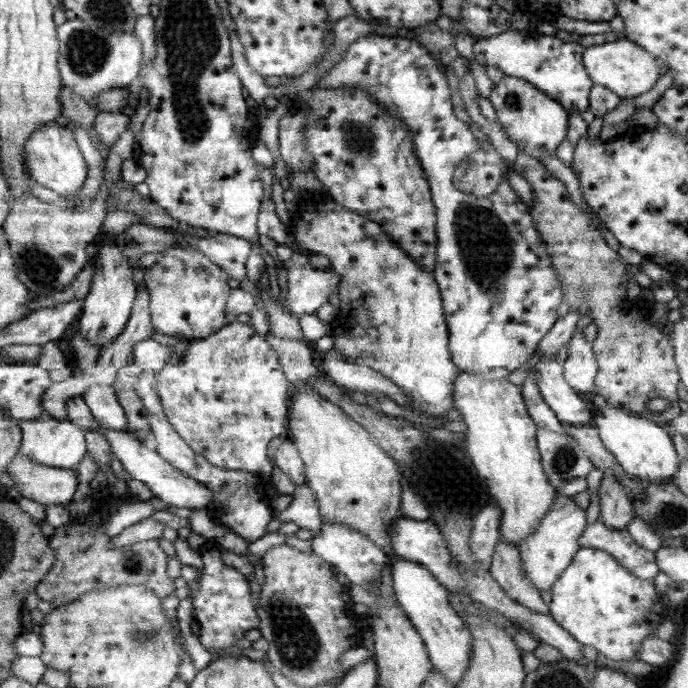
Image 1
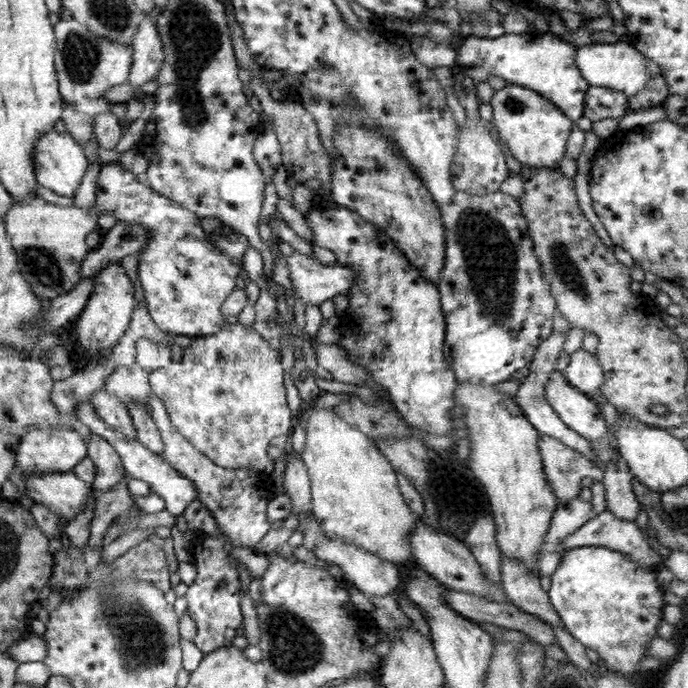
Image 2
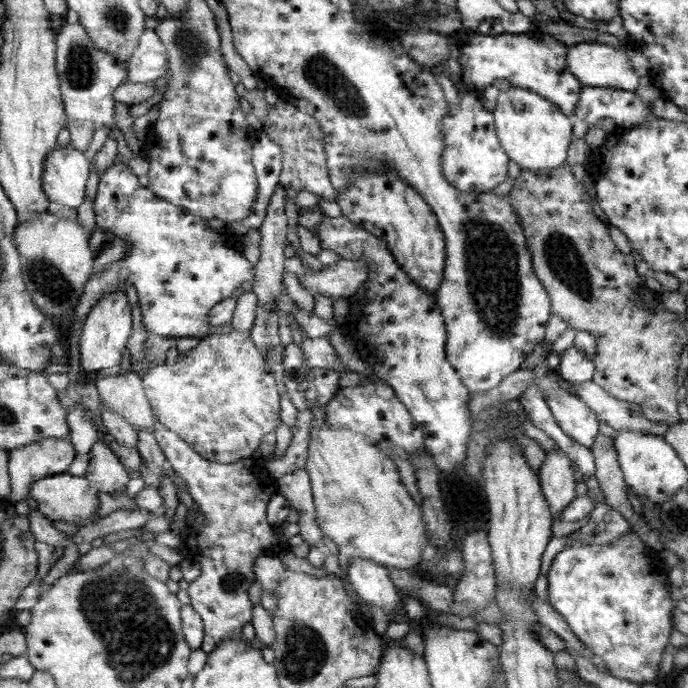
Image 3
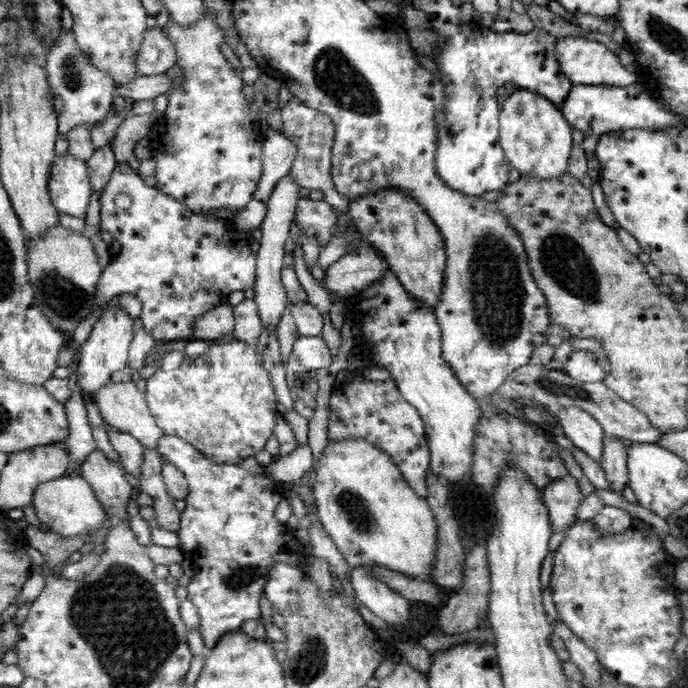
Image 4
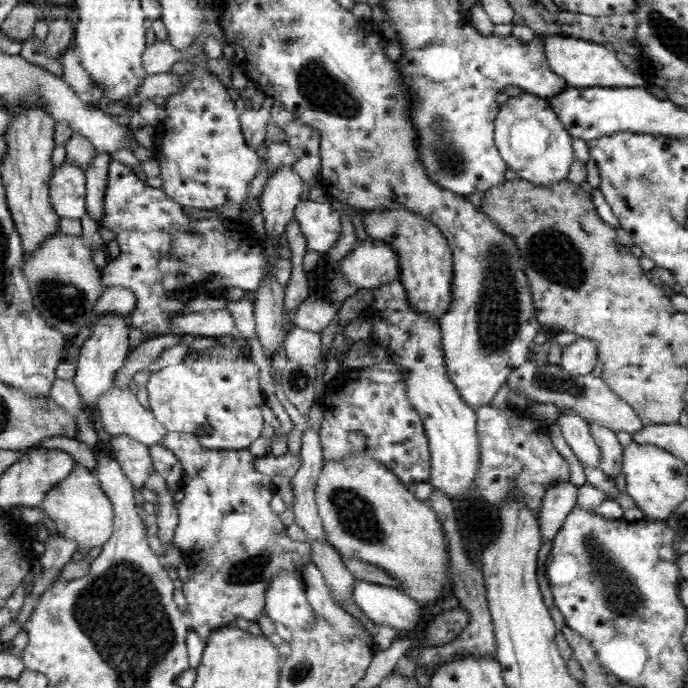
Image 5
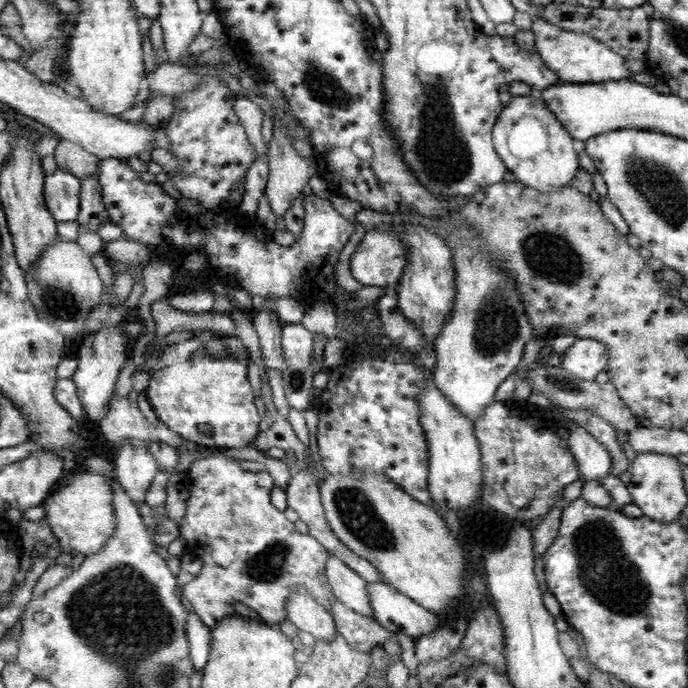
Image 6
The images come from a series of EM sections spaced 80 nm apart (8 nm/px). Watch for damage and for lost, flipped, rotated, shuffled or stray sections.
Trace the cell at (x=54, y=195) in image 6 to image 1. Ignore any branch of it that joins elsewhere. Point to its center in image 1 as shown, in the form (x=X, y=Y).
(x=52, y=155)

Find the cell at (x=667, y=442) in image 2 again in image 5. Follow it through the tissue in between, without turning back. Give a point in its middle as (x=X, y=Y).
(x=656, y=482)

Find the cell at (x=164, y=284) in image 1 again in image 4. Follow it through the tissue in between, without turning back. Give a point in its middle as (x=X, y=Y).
(x=181, y=265)

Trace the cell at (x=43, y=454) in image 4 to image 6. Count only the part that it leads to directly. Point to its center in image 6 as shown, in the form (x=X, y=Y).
(x=28, y=485)

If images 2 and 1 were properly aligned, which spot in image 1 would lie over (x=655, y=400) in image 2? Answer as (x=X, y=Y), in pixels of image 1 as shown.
(x=644, y=396)

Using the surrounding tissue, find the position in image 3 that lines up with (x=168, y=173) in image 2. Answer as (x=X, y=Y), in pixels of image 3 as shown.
(x=168, y=179)

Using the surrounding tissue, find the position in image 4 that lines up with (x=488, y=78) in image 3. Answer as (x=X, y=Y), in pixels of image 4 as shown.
(x=494, y=76)

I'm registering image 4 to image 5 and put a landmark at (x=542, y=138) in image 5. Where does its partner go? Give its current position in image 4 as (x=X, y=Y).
(x=544, y=138)

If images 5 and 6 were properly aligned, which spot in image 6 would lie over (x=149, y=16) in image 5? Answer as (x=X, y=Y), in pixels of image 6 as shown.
(x=145, y=15)

